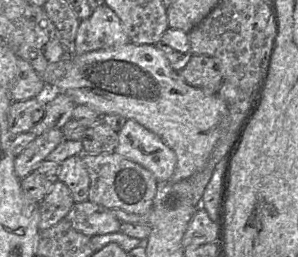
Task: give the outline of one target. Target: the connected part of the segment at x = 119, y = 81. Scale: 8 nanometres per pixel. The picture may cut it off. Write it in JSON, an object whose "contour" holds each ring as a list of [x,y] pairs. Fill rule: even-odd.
{"contour":[[[128,43],[116,48],[90,51],[81,55],[73,53],[70,69],[53,85],[51,91],[65,93],[76,105],[86,105],[101,116],[119,115],[132,119],[156,134],[174,151],[177,163],[170,182],[187,180],[204,169],[217,141],[223,134],[227,119],[227,105],[217,94],[206,94],[188,85],[170,66],[164,53],[154,45]]]}

